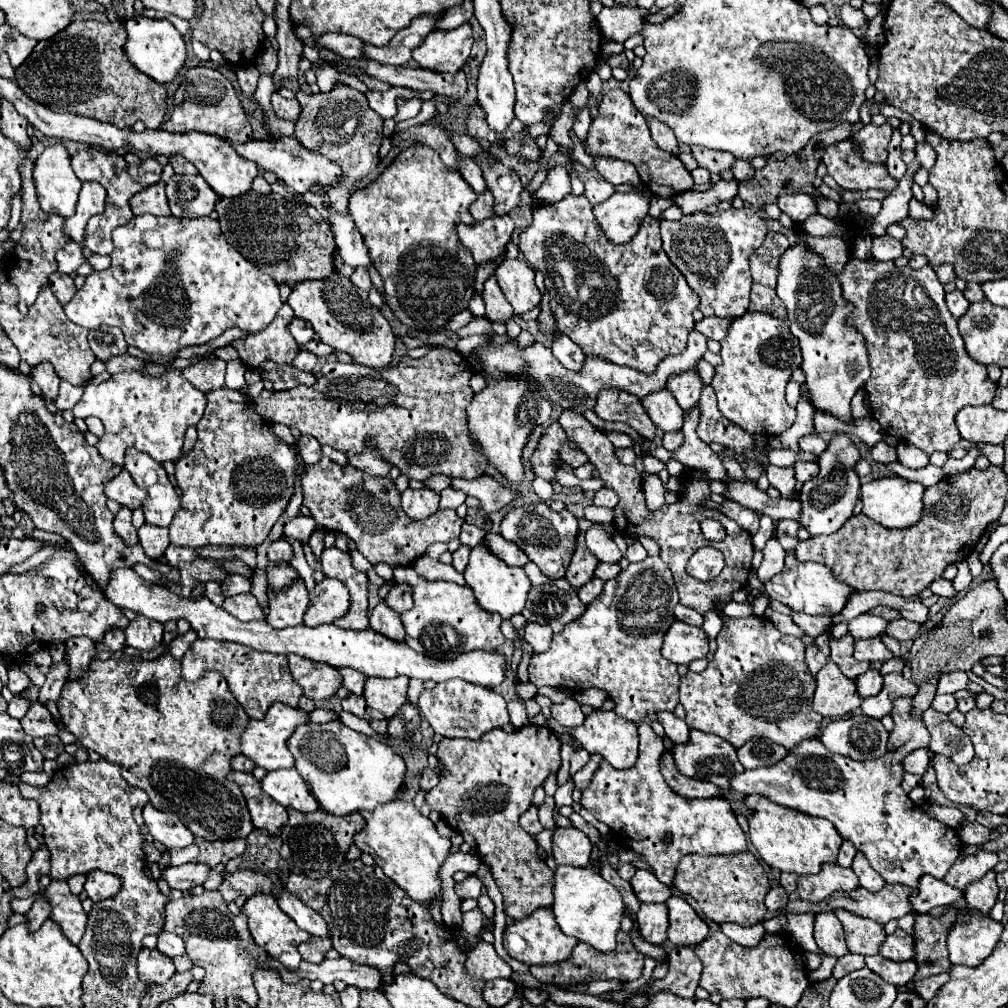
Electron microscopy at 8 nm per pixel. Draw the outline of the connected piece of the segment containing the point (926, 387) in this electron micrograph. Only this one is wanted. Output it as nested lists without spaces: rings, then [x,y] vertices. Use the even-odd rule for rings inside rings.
[[[852,258],[848,260],[848,268],[844,268],[844,276],[840,276],[840,288],[844,298],[854,304],[848,324],[854,326],[866,342],[872,376],[864,388],[868,390],[872,416],[880,422],[882,432],[912,442],[926,454],[952,450],[962,440],[954,422],[956,412],[968,404],[990,404],[996,384],[988,378],[986,366],[976,364],[964,352],[964,340],[944,304],[946,292],[932,266],[914,270],[910,266],[898,268],[894,262]]]

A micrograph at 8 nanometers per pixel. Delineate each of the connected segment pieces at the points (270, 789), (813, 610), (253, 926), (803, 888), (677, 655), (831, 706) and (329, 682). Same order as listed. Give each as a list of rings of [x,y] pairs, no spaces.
[[[296,768],[266,772],[266,776],[260,780],[260,786],[268,796],[272,796],[276,802],[280,802],[286,808],[294,808],[300,812],[318,810],[316,798],[308,792],[304,780],[300,780]]]
[[[794,550],[786,552],[786,568],[784,568],[784,572],[780,576],[772,578],[770,584],[764,586],[764,588],[774,600],[790,606],[790,610],[806,612],[806,614],[812,614],[812,616],[840,614],[842,608],[846,606],[848,598],[856,592],[846,582],[836,578],[834,572],[828,566],[816,564],[816,562],[800,562],[800,560],[796,560]]]
[[[254,894],[246,900],[246,904],[242,906],[244,916],[248,918],[248,930],[254,938],[254,942],[264,948],[268,952],[268,956],[276,958],[286,970],[296,970],[300,964],[300,952],[298,952],[298,944],[304,940],[310,940],[310,934],[300,930],[296,926],[296,922],[292,922],[292,918],[288,918],[276,904],[276,898],[272,894]]]
[[[822,864],[822,870],[814,876],[798,876],[798,888],[802,900],[808,902],[822,902],[830,894],[842,890],[850,892],[860,886],[858,876],[852,868],[842,868],[838,864]]]
[[[676,620],[666,636],[662,646],[662,656],[674,664],[690,664],[692,660],[706,658],[708,654],[708,636],[702,628],[694,628]]]
[[[832,660],[816,674],[816,682],[812,708],[824,718],[842,718],[862,704],[860,696],[856,696],[854,680],[846,678]]]
[[[288,656],[290,672],[294,680],[304,688],[304,696],[312,700],[330,700],[342,686],[342,676],[338,668],[324,662],[304,660],[302,656]]]

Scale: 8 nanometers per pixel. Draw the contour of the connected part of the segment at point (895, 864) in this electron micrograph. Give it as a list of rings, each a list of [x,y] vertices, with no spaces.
[[[896,698],[890,712],[894,722],[912,722],[912,744],[906,736],[890,736],[888,754],[880,760],[856,762],[842,754],[832,754],[820,738],[802,740],[788,752],[784,760],[774,766],[744,770],[730,778],[730,786],[742,794],[760,794],[770,802],[794,808],[798,812],[826,818],[834,824],[838,834],[860,850],[872,868],[884,878],[886,884],[902,884],[916,888],[924,874],[944,878],[960,854],[960,840],[956,832],[930,818],[920,806],[912,804],[900,782],[904,776],[904,758],[930,744],[930,732],[922,718],[912,714],[912,698]]]

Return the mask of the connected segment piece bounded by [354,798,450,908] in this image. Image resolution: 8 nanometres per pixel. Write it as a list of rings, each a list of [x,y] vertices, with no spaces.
[[[392,800],[372,812],[362,812],[362,816],[366,826],[354,836],[354,844],[362,852],[370,854],[384,874],[392,878],[402,890],[406,890],[412,900],[430,908],[432,898],[442,894],[438,868],[450,854],[450,840],[442,838],[436,832],[432,820],[422,816],[408,800]]]

